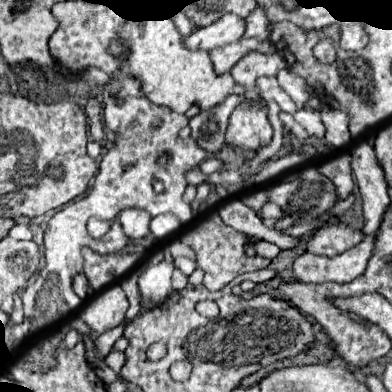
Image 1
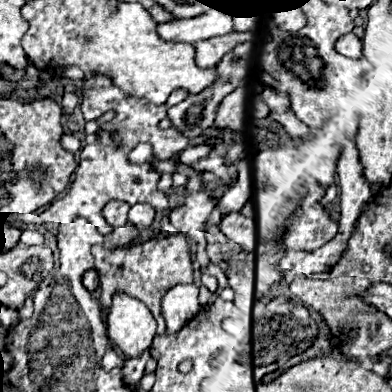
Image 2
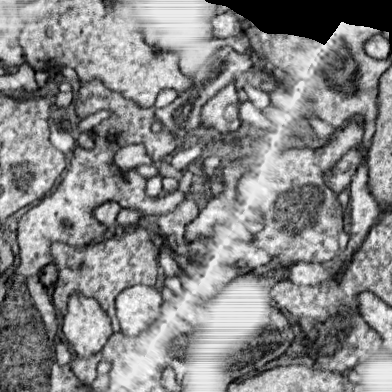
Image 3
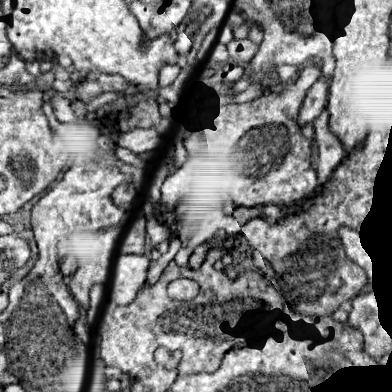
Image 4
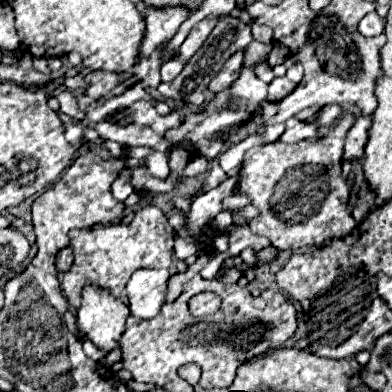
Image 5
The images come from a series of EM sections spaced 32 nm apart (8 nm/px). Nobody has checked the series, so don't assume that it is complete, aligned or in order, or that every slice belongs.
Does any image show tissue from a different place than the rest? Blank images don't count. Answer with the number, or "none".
none

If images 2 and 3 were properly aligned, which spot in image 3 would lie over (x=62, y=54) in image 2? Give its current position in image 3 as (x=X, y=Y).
(x=58, y=52)

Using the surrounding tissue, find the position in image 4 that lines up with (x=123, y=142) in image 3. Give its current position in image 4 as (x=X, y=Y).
(x=133, y=127)

